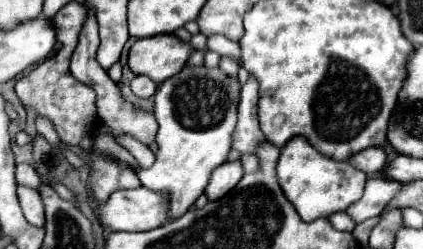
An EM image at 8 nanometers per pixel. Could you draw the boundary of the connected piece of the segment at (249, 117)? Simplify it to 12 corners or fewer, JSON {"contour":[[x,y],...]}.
{"contour":[[253,75],[241,85],[231,149],[255,153],[265,141],[257,121]]}

